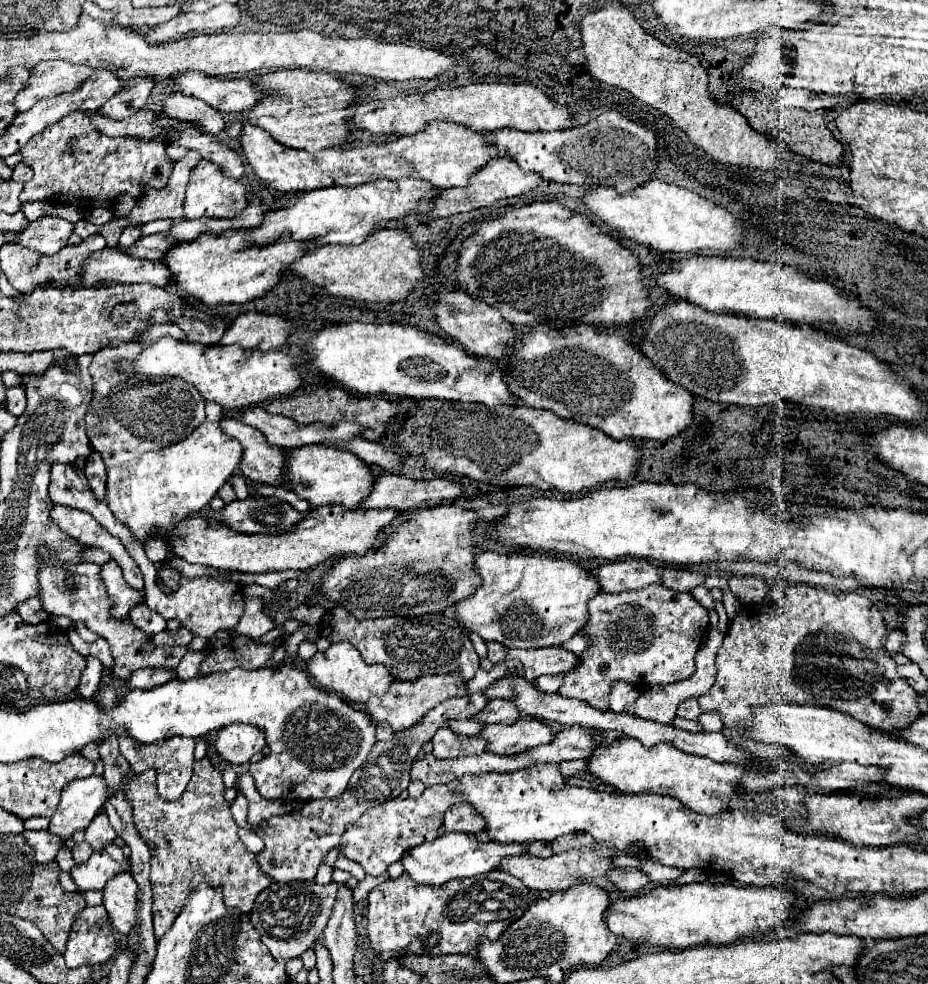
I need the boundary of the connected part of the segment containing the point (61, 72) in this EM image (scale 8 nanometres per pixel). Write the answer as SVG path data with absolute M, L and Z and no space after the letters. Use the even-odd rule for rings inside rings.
M63 60L39 62L39 66L31 68L31 76L27 86L15 96L15 110L29 110L35 102L43 98L51 98L53 94L75 90L93 70L89 66L75 66Z

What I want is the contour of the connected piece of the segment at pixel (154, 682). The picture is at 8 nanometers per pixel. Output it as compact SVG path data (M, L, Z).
M143 668L143 670L135 670L135 674L131 674L129 680L125 680L125 688L127 690L137 690L137 688L155 688L161 686L169 680L173 680L175 674L171 670L151 670L151 668Z

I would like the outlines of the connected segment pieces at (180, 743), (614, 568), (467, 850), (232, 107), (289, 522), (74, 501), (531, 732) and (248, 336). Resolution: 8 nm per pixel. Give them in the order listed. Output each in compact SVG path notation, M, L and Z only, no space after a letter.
M119 738L119 752L131 764L133 774L141 774L149 768L157 770L157 790L159 796L165 800L177 800L187 788L193 772L193 750L195 750L193 738L167 738L163 742L143 744L143 746L139 746L131 738Z
M635 558L601 564L591 570L591 574L599 582L601 592L639 590L649 584L659 584L659 568L647 560Z
M445 832L433 842L423 842L407 850L407 854L403 854L401 858L401 864L403 864L405 874L413 882L441 886L455 878L473 878L479 874L487 874L499 866L501 858L519 856L523 854L523 850L525 850L525 844L499 844L499 842L489 842L489 840L469 840L469 836L463 832Z
M183 72L169 78L169 84L173 92L199 98L225 114L249 110L259 100L257 90L243 78L209 78L201 72Z
M249 496L223 506L219 522L243 534L277 534L289 530L301 514L287 502L265 496Z
M53 464L51 468L51 484L49 498L55 504L67 504L71 508L81 508L89 512L101 526L105 526L113 534L113 514L105 502L97 502L91 496L89 484L83 472L77 472L73 464Z
M525 718L511 726L491 724L491 726L481 728L477 736L487 740L487 752L493 752L493 754L523 752L531 746L547 744L555 738L551 728L545 722L535 720L535 718Z
M247 312L233 320L219 344L239 344L243 348L269 352L285 344L289 328L291 326L283 316Z

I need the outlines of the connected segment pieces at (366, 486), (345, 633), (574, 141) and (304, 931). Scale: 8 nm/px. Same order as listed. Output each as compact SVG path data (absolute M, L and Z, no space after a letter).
M301 446L299 450L285 450L285 470L281 486L307 500L313 508L339 504L343 508L355 508L363 496L369 494L373 476L369 466L355 454L341 452L335 446Z
M331 608L325 612L325 616L319 622L319 636L329 642L351 642L359 650L359 654L363 656L363 660L367 664L387 666L389 674L395 680L415 680L415 678L419 678L419 674L451 674L451 670L459 670L459 674L463 674L463 678L471 680L475 676L475 672L479 670L479 656L473 650L469 632L457 620L447 618L441 612L425 614L419 618L393 616L393 618L375 618L375 620L357 622L355 618L351 618L351 614L347 610Z
M605 112L585 126L555 132L519 132L503 128L487 132L487 140L503 150L501 156L519 162L519 168L553 182L611 186L619 192L629 192L651 180L655 170L657 140L653 132L623 118L619 112Z
M351 878L345 884L329 882L327 886L319 886L315 882L309 884L307 880L295 880L285 884L273 882L265 890L261 890L253 910L249 912L249 918L255 930L261 934L261 942L269 948L275 960L279 962L293 960L303 952L307 952L309 948L313 948L315 942L323 938L323 930L331 918L339 886L347 886L349 890L353 890L357 886L357 880Z

